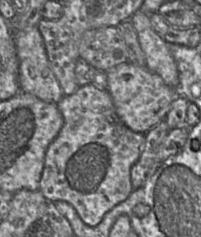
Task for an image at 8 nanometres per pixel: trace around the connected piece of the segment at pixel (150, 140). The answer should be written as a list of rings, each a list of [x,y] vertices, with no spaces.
[[[163,120],[144,134],[145,142],[141,155],[131,168],[131,182],[134,189],[142,187],[159,167],[161,163],[159,149],[169,130],[166,121]]]

